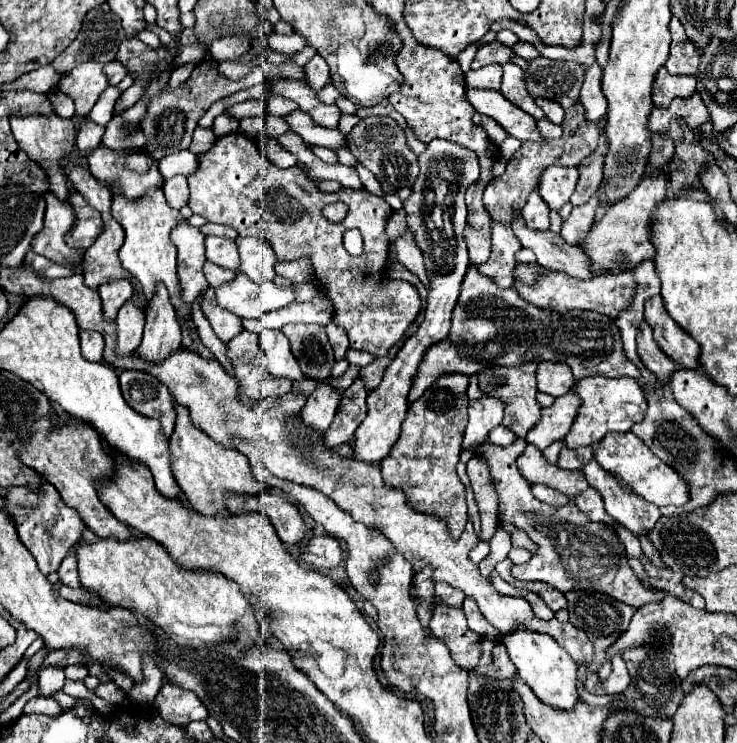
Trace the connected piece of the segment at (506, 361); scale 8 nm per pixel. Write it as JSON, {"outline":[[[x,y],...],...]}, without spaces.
{"outline":[[[471,263],[453,309],[449,335],[425,351],[407,399],[409,403],[419,399],[425,389],[445,373],[457,371],[473,375],[489,365],[509,367],[525,361],[563,361],[571,367],[575,379],[591,375],[643,379],[639,369],[625,357],[619,329],[611,317],[591,311],[567,311],[563,315],[539,311],[539,307],[519,299],[519,293],[513,287],[499,289],[493,279],[481,275],[477,265]]]}

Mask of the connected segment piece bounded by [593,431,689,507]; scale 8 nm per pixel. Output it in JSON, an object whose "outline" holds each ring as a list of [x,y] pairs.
{"outline":[[[631,431],[627,433],[607,433],[599,443],[593,445],[593,457],[595,461],[611,471],[621,483],[625,483],[635,495],[643,497],[647,503],[663,507],[663,505],[685,505],[689,499],[687,485],[677,475],[675,469],[667,467],[659,457],[651,453],[651,449],[635,437]]]}

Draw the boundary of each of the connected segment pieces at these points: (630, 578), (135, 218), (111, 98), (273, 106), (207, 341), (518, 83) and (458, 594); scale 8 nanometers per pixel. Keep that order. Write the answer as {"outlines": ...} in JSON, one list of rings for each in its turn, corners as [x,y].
{"outlines":[[[[481,397],[477,401],[469,401],[469,425],[465,429],[463,451],[471,449],[475,457],[483,457],[489,465],[489,475],[499,499],[499,521],[523,529],[529,535],[529,539],[539,545],[537,553],[527,563],[511,567],[511,575],[517,581],[543,581],[559,589],[561,593],[573,589],[607,593],[631,607],[659,603],[663,599],[661,591],[653,591],[639,581],[639,577],[629,567],[625,547],[611,525],[589,521],[587,515],[583,515],[573,501],[569,501],[563,507],[551,507],[543,501],[535,501],[529,483],[519,475],[515,465],[515,459],[521,455],[527,443],[523,439],[517,439],[509,447],[497,447],[487,441],[489,431],[497,427],[501,421],[503,403],[499,403],[499,399]]],[[[117,185],[113,187],[111,213],[125,229],[125,243],[119,249],[119,259],[121,259],[123,267],[137,279],[143,295],[147,299],[151,299],[157,283],[161,281],[167,285],[171,303],[175,305],[179,317],[187,317],[189,309],[181,303],[181,297],[179,297],[181,287],[177,281],[177,251],[175,251],[175,245],[171,243],[171,231],[175,225],[181,223],[181,213],[167,205],[161,187],[147,191],[147,195],[143,195],[141,199],[127,199],[121,195]]],[[[107,87],[107,89],[101,93],[101,97],[97,99],[95,107],[91,109],[89,119],[91,119],[93,123],[107,125],[107,123],[111,121],[111,117],[113,117],[113,105],[115,105],[115,101],[117,101],[119,95],[121,95],[121,93],[119,93],[117,87]]],[[[271,97],[269,99],[269,113],[271,115],[289,115],[295,111],[295,103],[291,103],[289,99],[279,99],[279,97]]],[[[199,299],[193,303],[191,313],[193,313],[193,323],[195,323],[197,331],[199,331],[201,343],[215,355],[215,359],[227,369],[227,373],[231,373],[231,369],[227,367],[227,347],[225,347],[225,343],[223,343],[221,339],[217,339],[217,337],[213,335],[209,321],[205,319],[205,315],[203,315],[203,311],[201,311],[201,307],[199,307]]],[[[515,63],[503,65],[503,85],[501,85],[501,93],[513,105],[517,105],[525,113],[529,113],[533,119],[543,119],[545,117],[543,111],[539,111],[539,107],[535,105],[535,99],[531,99],[531,95],[527,95],[525,87],[523,87],[523,71]]],[[[435,582],[435,597],[443,599],[451,607],[461,607],[465,594],[459,589],[452,588],[445,582]]]]}

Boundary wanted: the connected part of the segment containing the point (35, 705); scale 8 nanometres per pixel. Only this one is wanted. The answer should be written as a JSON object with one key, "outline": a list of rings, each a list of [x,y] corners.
{"outline":[[[35,697],[35,699],[31,699],[27,705],[25,705],[25,709],[23,709],[23,713],[27,713],[27,715],[31,715],[31,713],[45,713],[45,715],[59,715],[63,709],[59,707],[59,703],[53,699],[53,697]]]}

